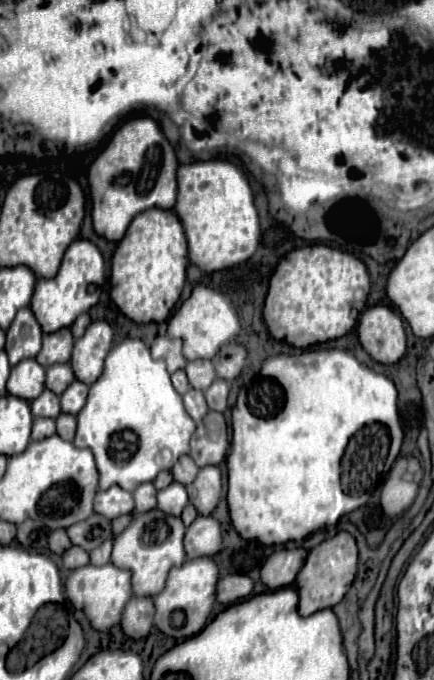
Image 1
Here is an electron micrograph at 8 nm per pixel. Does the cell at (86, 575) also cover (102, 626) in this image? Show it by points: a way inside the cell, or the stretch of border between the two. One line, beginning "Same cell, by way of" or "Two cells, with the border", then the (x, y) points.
Same cell, by way of (96, 599)

